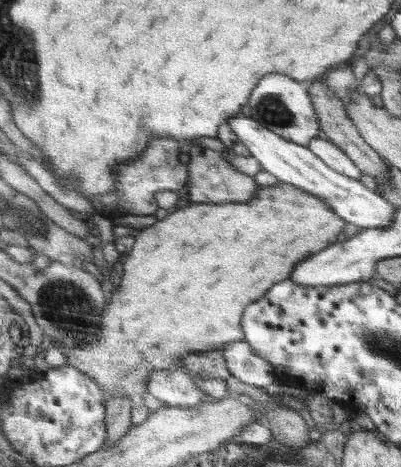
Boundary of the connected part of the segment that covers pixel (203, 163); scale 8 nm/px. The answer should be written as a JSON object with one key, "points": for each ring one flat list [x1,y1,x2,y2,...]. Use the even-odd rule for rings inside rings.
{"points":[[197,144,190,151,191,160,189,165,189,178,186,184,189,189,189,204,223,202,249,202,258,196,260,186,255,178,243,174,238,168,231,164,224,156,225,154,209,150,202,150]]}

